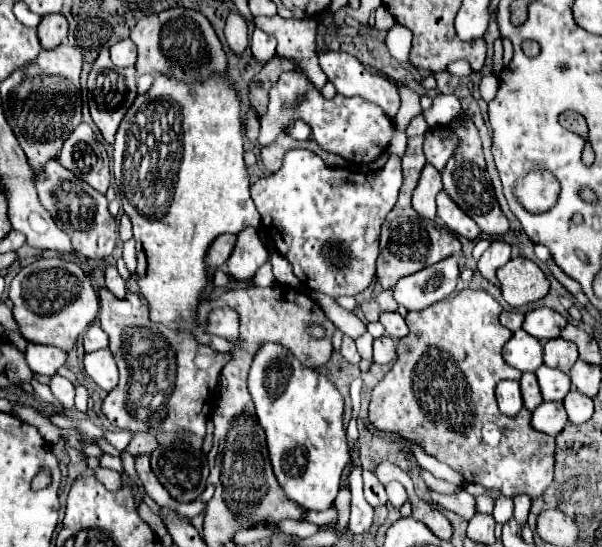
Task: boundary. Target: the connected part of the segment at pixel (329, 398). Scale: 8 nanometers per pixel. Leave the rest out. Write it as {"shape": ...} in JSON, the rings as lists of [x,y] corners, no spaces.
{"shape":[[[264,343],[258,349],[248,373],[248,389],[256,417],[266,433],[270,461],[280,487],[298,505],[326,511],[336,499],[342,471],[350,463],[342,423],[344,397],[326,375],[304,367],[280,343]]]}

